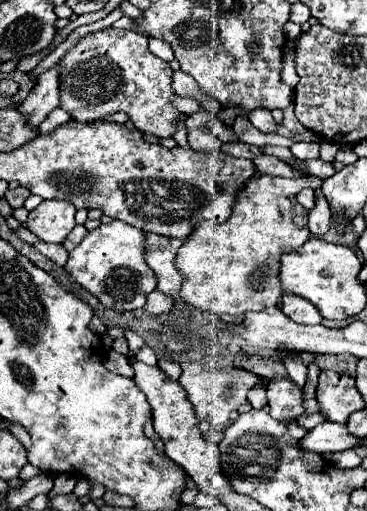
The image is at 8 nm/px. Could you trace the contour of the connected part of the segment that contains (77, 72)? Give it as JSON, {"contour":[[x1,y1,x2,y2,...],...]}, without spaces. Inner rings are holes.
{"contour":[[108,27,86,35,62,57,60,107,82,123,92,123,104,115,124,111,144,135,172,137,176,133,176,121,182,115,172,105,172,73,170,63,148,51,146,35]]}

